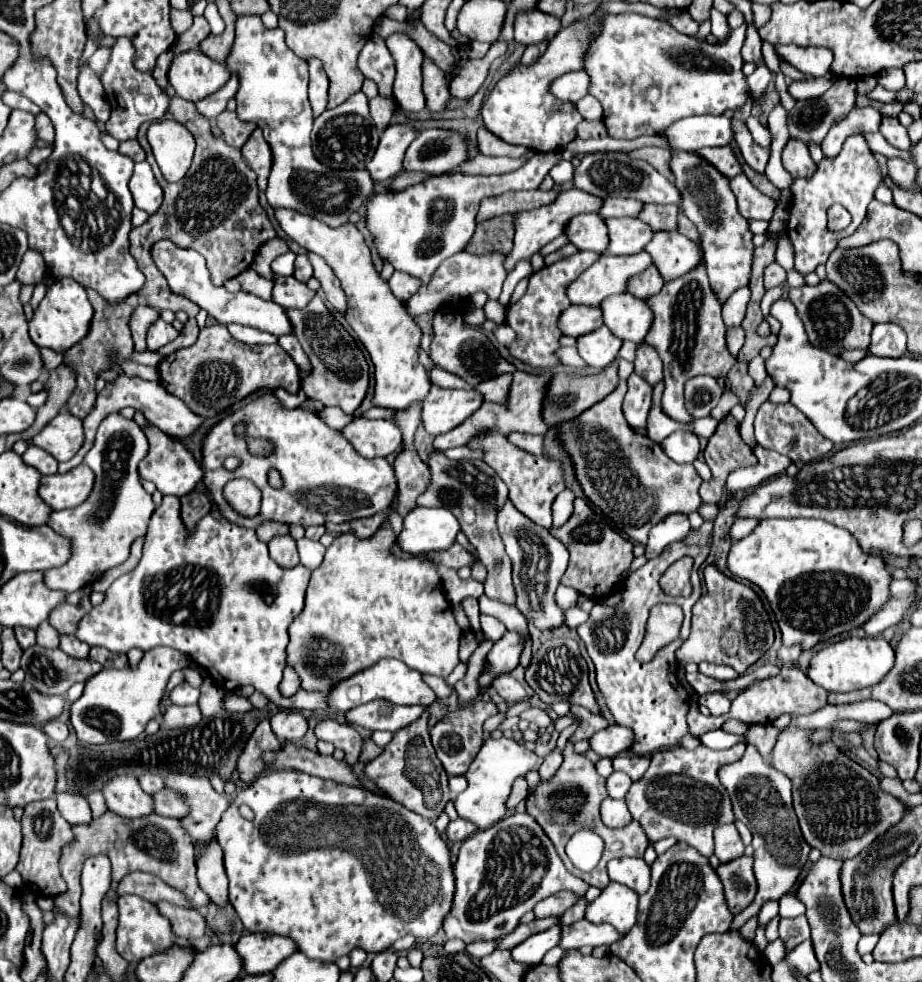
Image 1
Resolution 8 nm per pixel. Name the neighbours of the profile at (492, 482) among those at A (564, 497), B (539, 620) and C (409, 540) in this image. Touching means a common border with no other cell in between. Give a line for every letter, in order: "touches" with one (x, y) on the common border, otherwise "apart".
A: apart
B: touches (506, 551)
C: touches (447, 509)

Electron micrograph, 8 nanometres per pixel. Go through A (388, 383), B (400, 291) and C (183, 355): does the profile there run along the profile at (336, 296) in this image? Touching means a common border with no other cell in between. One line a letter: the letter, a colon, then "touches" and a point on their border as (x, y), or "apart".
A: touches (336, 276)
B: apart
C: apart

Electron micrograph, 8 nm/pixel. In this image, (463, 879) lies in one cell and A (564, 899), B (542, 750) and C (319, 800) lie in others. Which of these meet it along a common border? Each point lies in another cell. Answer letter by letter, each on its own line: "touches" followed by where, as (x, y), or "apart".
A: touches (554, 893)
B: apart
C: touches (452, 897)

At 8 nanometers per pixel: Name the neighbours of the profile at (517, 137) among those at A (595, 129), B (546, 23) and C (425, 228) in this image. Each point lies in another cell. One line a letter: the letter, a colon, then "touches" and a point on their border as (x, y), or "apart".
A: touches (577, 126)
B: touches (555, 34)
C: touches (547, 151)

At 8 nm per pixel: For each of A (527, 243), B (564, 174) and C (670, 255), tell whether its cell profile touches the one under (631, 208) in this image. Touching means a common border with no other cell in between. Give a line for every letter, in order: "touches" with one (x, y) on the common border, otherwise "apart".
A: touches (601, 205)
B: apart
C: apart

